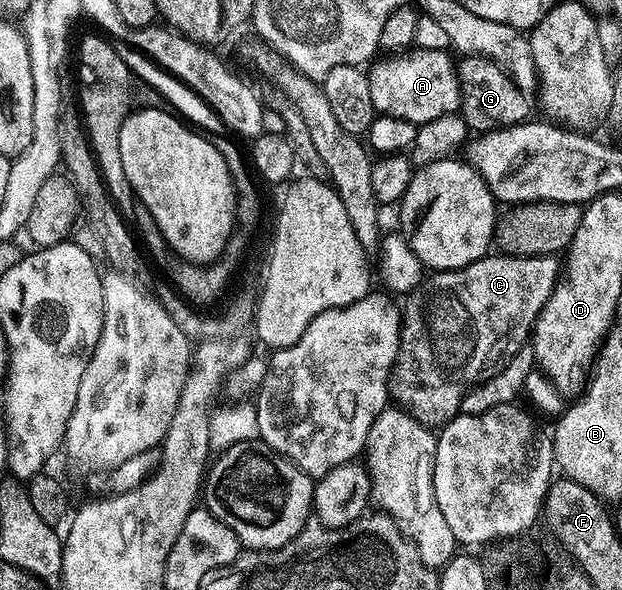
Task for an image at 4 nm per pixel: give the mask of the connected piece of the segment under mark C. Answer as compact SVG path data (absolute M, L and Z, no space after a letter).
M504 252L498 253L498 255L498 258L493 258L494 256L480 258L479 260L475 260L470 266L464 266L458 270L439 270L430 273L428 277L422 281L421 285L418 286L416 290L409 291L405 298L407 299L405 306L403 304L403 309L400 311L401 343L399 344L398 356L394 361L393 370L390 372L389 394L391 395L392 401L396 403L400 409L407 411L409 415L424 423L425 426L440 428L452 420L456 414L460 414L461 401L465 399L470 389L476 386L478 382L490 377L494 372L500 370L505 363L513 359L510 354L501 356L503 350L509 348L509 352L511 352L511 350L515 351L515 348L520 348L520 350L526 349L534 327L537 324L537 317L541 314L541 309L547 304L551 292L556 288L559 275L563 270L562 263L557 263L558 259L551 254L538 254L535 258L519 258Z

